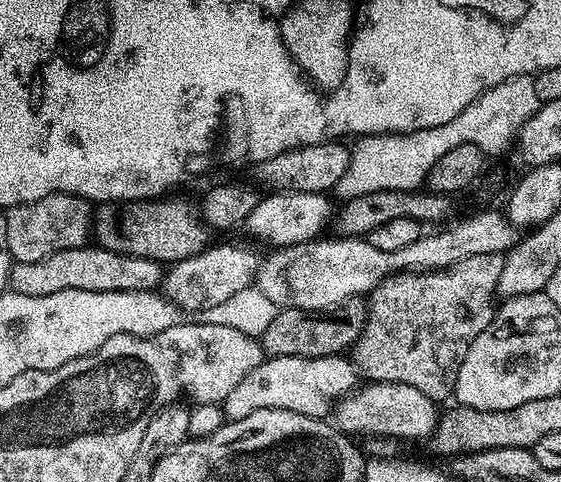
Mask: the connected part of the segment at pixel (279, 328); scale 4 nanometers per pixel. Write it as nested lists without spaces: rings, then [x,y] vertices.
[[[355,295],[327,311],[307,311],[286,307],[277,310],[274,321],[270,323],[264,335],[259,336],[261,347],[270,357],[326,357],[344,355],[356,346],[366,329],[368,321],[367,298]]]

